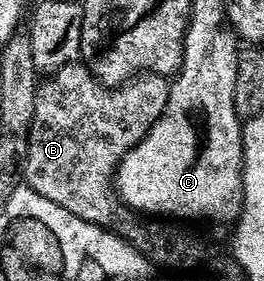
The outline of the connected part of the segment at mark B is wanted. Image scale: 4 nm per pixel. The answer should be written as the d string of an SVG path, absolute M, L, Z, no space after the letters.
M77 61L53 71L50 77L45 79L48 80L45 83L43 80L36 88L36 108L34 109L32 124L28 130L28 154L24 156L22 164L22 179L27 186L33 187L38 193L42 193L42 197L50 197L50 201L54 201L54 205L62 205L62 209L70 209L70 213L74 213L74 217L82 217L87 223L91 223L94 219L100 219L100 207L110 207L114 204L114 176L116 167L120 164L120 158L149 131L153 123L163 113L164 106L168 103L170 83L163 75L141 73L131 81L115 89L109 89L101 84L100 80L92 74L88 64L83 61Z

